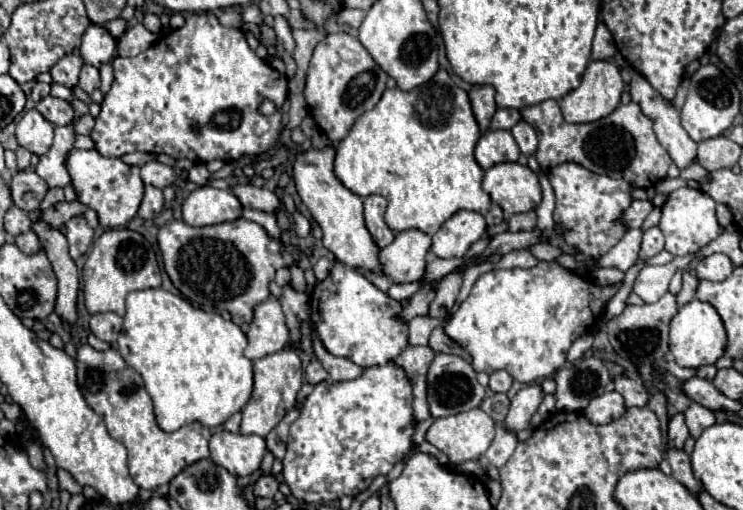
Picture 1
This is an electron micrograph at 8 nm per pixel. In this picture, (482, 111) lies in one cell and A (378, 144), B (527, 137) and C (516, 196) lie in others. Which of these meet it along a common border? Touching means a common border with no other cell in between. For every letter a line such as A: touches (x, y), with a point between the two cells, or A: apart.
A: touches (473, 113)
B: apart
C: apart

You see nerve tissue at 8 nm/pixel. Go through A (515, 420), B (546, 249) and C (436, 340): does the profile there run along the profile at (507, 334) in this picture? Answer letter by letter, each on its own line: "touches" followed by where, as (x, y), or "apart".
A: touches (529, 383)
B: touches (547, 260)
C: touches (458, 344)

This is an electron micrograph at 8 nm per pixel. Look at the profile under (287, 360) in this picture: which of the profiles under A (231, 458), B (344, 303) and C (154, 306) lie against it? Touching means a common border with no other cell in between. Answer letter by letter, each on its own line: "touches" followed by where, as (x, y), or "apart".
A: touches (252, 434)
B: apart
C: touches (252, 386)

